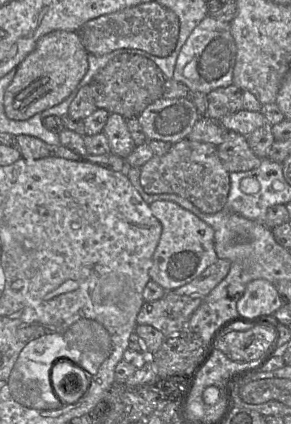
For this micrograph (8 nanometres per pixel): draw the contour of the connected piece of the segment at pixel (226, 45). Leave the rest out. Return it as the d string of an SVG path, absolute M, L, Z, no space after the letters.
M206 16L191 32L176 61L173 79L185 84L190 92L208 94L217 88L233 85L237 47L230 23Z

